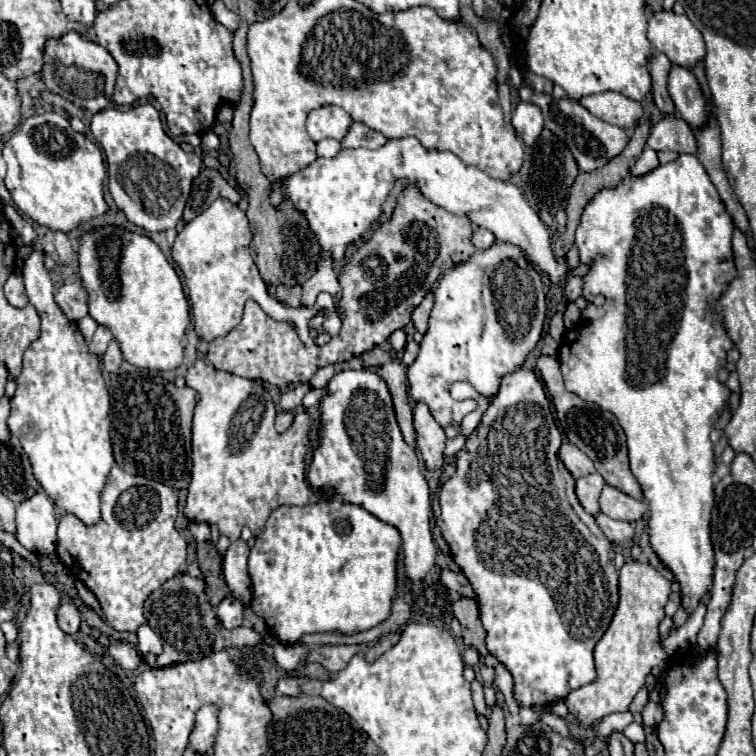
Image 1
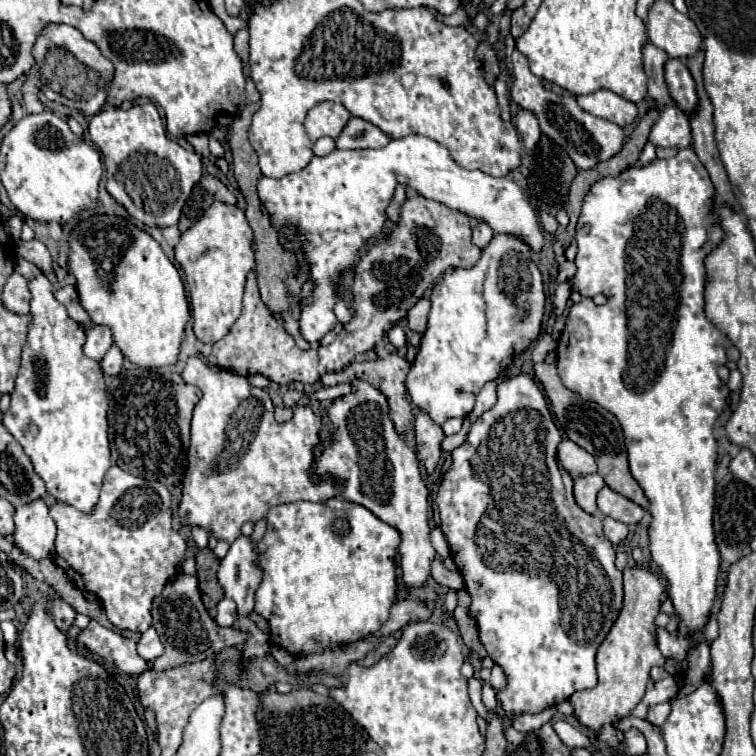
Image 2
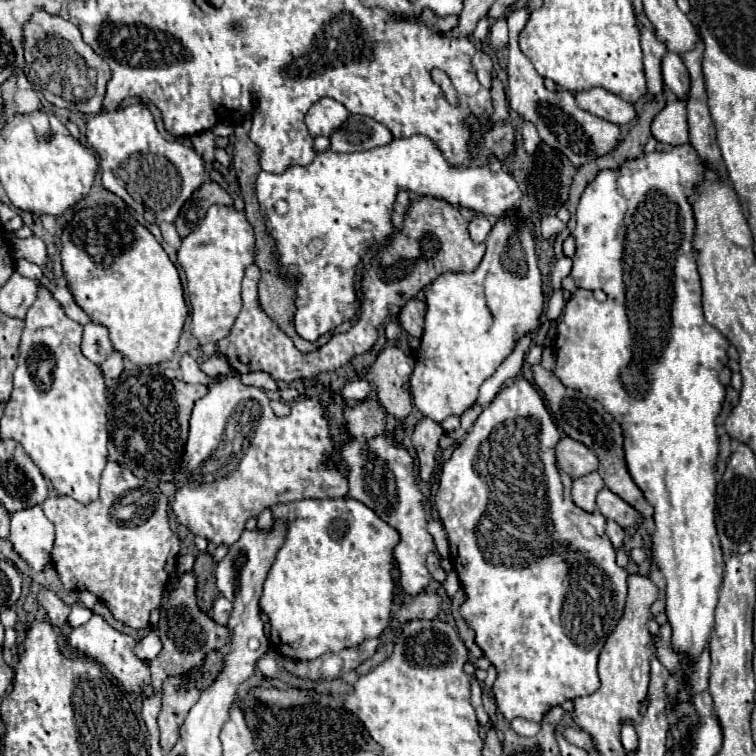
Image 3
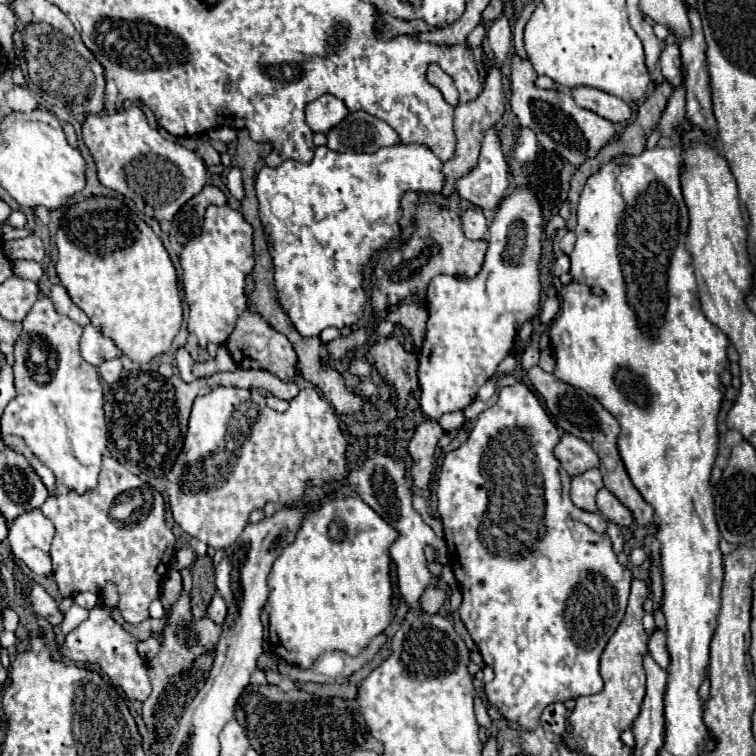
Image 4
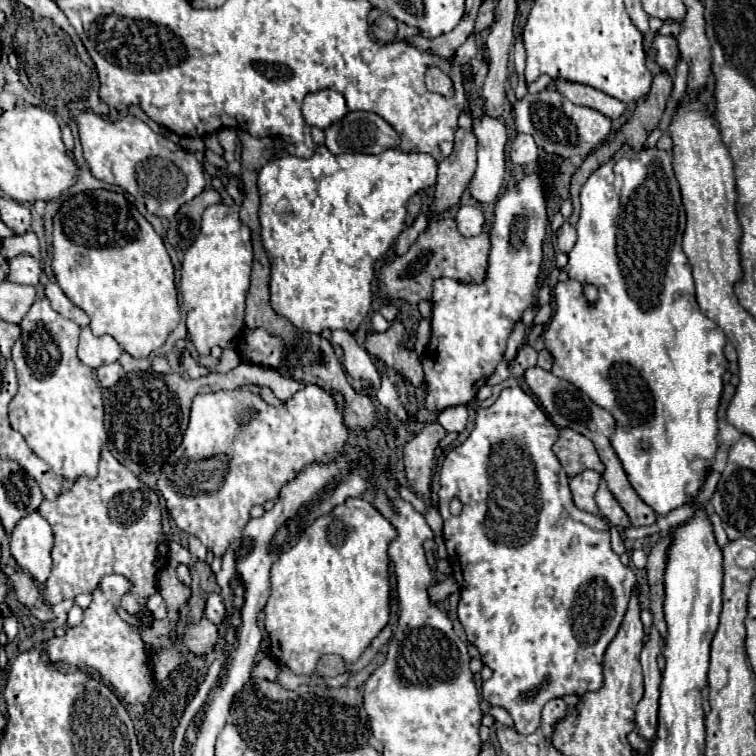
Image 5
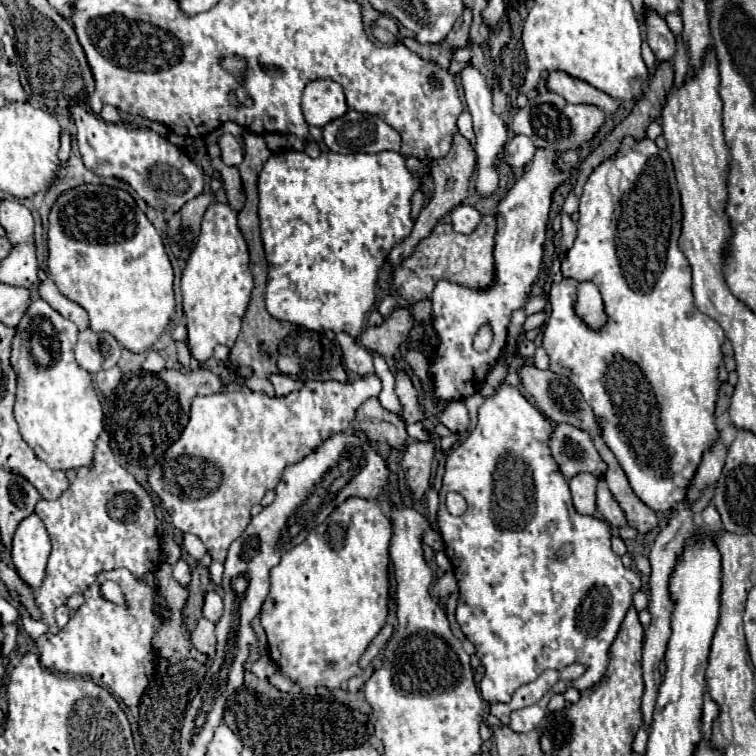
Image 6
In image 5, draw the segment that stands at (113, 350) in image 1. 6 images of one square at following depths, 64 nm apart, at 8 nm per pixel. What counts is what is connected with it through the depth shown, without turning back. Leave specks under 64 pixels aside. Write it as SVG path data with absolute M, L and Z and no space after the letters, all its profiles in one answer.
M112 362L112 364L100 366L100 368L96 370L96 378L98 378L100 386L110 388L112 384L116 384L116 380L120 380L120 372L122 372L120 362Z

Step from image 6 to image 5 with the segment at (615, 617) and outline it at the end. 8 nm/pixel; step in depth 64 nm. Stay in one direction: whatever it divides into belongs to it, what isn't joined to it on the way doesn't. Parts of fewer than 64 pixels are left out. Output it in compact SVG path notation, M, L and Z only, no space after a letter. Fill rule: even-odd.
M520 386L514 388L504 388L498 396L498 400L490 406L490 408L482 408L476 416L476 426L472 430L472 434L468 436L468 440L464 444L460 444L458 448L450 450L442 462L442 470L440 470L440 490L438 490L438 498L440 498L440 516L444 520L444 542L448 548L448 562L452 566L452 576L456 578L458 586L460 586L460 604L458 604L458 618L466 630L468 640L480 650L482 662L486 666L492 668L492 678L484 682L482 686L482 696L484 700L488 700L492 706L500 706L504 708L512 720L514 720L514 728L520 734L530 734L540 726L540 712L544 708L544 704L552 698L564 698L568 694L576 694L582 696L586 692L596 692L602 688L604 678L602 678L602 656L606 646L610 644L610 640L616 636L618 626L624 618L632 588L636 586L636 576L634 572L624 566L618 558L618 554L612 552L610 548L610 524L596 514L586 514L586 512L574 512L572 508L566 508L566 502L562 502L560 498L560 462L552 452L554 442L558 440L558 430L556 426L548 420L548 416L542 412L542 408L536 404L536 400L526 394ZM458 498L464 508L458 516L450 514L450 500Z

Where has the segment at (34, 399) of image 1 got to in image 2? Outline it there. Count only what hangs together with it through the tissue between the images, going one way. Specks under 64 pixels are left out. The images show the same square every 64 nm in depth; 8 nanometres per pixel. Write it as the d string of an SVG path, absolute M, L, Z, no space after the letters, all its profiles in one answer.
M38 274L32 280L28 280L28 288L32 294L30 314L34 318L26 346L22 350L22 366L16 378L16 388L12 392L12 402L4 414L4 426L30 456L36 474L46 484L48 494L62 504L74 506L84 514L92 514L98 504L98 494L104 476L110 468L110 442L108 442L108 418L106 418L108 398L106 398L102 368L98 360L84 356L82 346L86 334L82 326L66 314L66 308L60 302L56 302L48 278L44 274Z

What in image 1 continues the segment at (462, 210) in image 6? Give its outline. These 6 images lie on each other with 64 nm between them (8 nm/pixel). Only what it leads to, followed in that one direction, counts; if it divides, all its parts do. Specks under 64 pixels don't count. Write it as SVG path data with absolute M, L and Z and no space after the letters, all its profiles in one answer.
M476 228L474 230L474 236L472 236L472 244L478 250L488 250L494 244L494 236L492 236L492 232L488 232L484 228Z

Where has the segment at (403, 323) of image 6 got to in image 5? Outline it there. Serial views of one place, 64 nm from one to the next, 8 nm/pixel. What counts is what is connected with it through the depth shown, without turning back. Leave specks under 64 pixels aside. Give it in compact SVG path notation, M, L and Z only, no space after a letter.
M396 320L384 334L370 334L366 338L366 350L370 356L374 356L378 362L382 362L388 368L394 368L408 384L420 386L424 382L424 372L420 355L414 350L402 347L404 326Z

